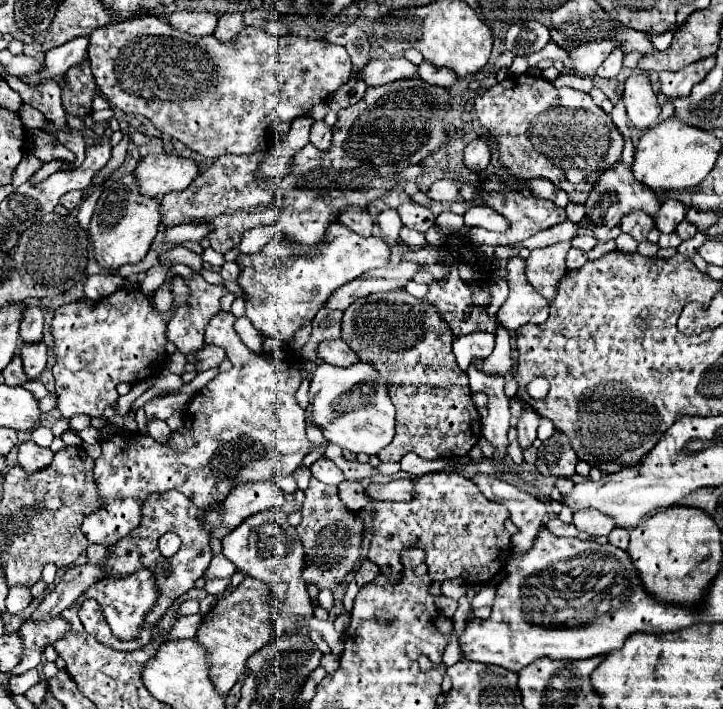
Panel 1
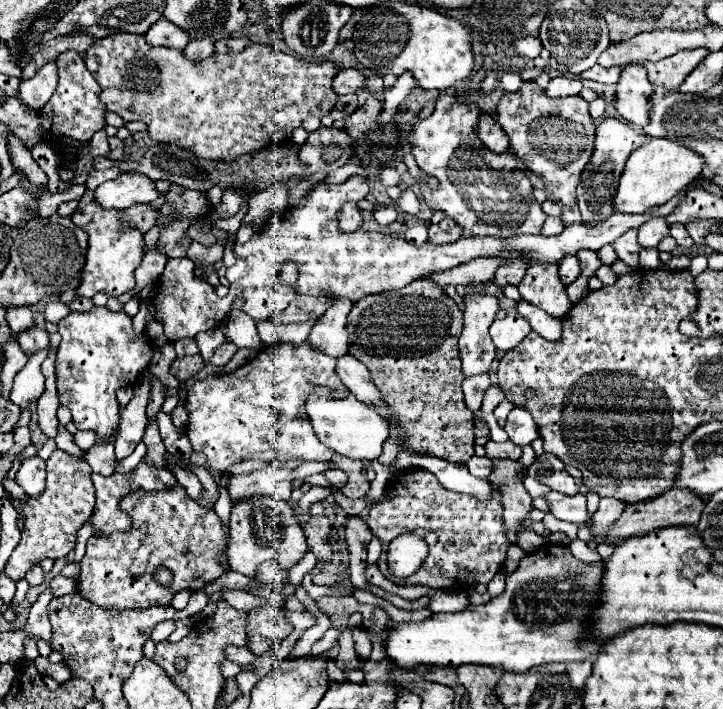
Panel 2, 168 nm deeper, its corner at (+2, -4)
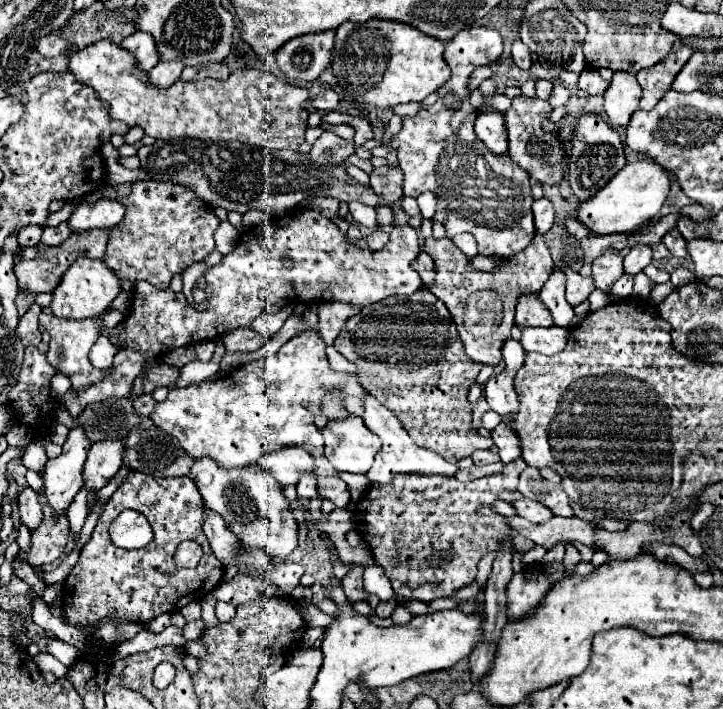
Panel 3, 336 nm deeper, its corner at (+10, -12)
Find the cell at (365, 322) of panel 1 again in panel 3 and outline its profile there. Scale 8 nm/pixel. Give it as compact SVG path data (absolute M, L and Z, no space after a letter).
M418 290L412 296L390 296L388 300L364 306L358 316L346 320L334 348L358 366L358 376L364 388L394 412L418 446L440 452L446 462L456 464L458 460L472 456L474 450L490 449L494 445L492 440L478 435L472 428L472 412L466 398L468 388L476 380L482 364L466 356L456 324L444 302L436 296L430 296L426 290Z

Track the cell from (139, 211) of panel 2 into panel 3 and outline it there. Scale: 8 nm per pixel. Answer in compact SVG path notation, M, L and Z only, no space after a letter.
M92 232L92 236L70 236L64 244L56 248L46 248L46 246L34 246L34 248L22 248L22 260L20 264L14 266L14 274L18 278L20 290L28 288L30 292L52 292L56 284L60 284L64 270L78 258L78 256L88 256L88 258L102 258L106 252L108 244L108 232Z

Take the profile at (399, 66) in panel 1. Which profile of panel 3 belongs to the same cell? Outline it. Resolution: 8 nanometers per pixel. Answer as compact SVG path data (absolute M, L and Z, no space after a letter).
M326 88L320 94L316 94L316 96L310 98L310 106L314 110L324 110L324 112L336 110L338 108L338 102L340 102L340 96L332 88Z

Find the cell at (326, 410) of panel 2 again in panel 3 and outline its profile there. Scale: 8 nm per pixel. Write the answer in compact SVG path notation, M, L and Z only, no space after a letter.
M348 416L348 420L336 420L336 424L328 422L322 430L324 436L324 456L332 462L338 472L352 472L352 474L366 474L372 468L374 456L378 454L382 440L362 424L362 418Z

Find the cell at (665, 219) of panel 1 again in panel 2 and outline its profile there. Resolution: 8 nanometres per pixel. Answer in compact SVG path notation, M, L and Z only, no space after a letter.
M654 216L638 228L638 240L642 248L654 248L666 236L670 236L670 226L666 222L666 216Z

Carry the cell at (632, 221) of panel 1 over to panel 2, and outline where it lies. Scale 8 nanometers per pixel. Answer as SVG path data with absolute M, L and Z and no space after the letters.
M632 228L628 232L624 232L616 242L614 242L614 250L618 254L618 258L628 264L630 268L638 268L638 252L640 252L640 244L638 244L638 230Z

